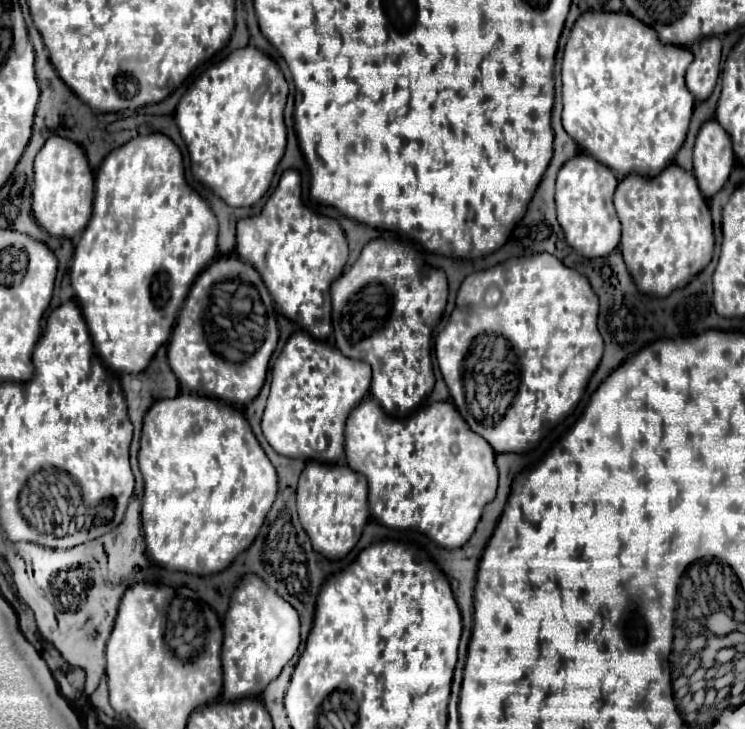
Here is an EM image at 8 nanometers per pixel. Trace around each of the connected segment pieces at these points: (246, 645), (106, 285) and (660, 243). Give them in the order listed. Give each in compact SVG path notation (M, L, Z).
M244 575L230 597L230 607L224 615L224 645L222 669L226 701L242 697L258 697L266 685L276 679L282 667L296 655L300 645L298 611L270 589L258 575Z
M140 135L106 155L95 173L92 217L76 245L70 281L94 347L110 369L120 373L146 369L156 349L168 341L194 279L216 257L216 235L216 215L206 199L186 183L182 153L168 135Z
M672 163L656 177L630 173L620 181L614 205L622 223L620 251L642 293L666 297L710 263L714 247L710 209L690 171Z

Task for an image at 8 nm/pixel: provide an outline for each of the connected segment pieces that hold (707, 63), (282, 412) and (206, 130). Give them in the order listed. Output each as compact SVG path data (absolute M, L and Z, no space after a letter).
M706 37L690 45L690 51L694 53L694 61L686 71L686 87L696 101L704 101L714 91L720 75L722 41L720 37Z
M306 331L290 335L272 367L270 397L262 417L266 441L286 457L302 457L320 463L336 463L344 455L346 415L370 389L370 365L350 359L336 345L314 339Z
M244 47L230 53L224 61L206 69L188 88L176 107L176 123L182 139L188 145L192 159L192 173L198 181L208 185L230 207L252 207L268 191L276 165L280 163L287 144L284 108L288 97L288 83L278 65L258 51Z

